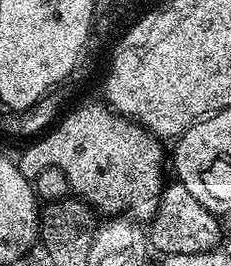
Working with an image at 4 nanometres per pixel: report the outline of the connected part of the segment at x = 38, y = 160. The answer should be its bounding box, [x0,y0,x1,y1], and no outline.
[18,107,166,221]

